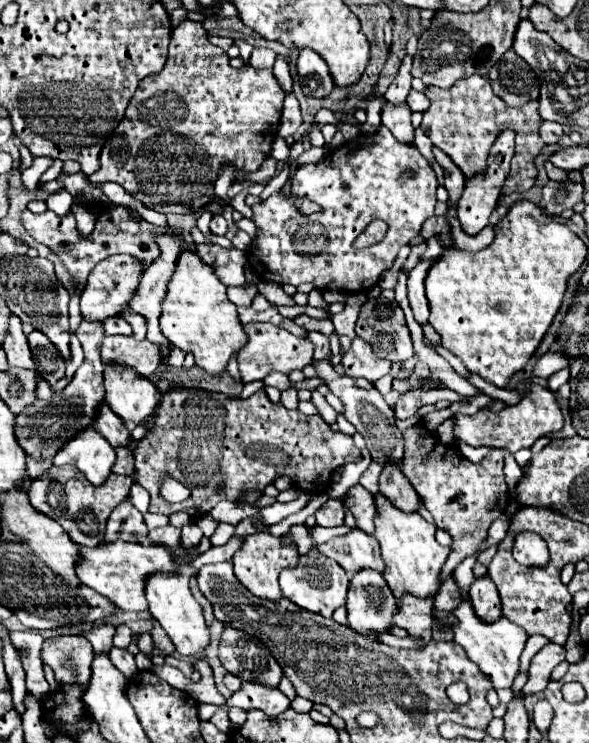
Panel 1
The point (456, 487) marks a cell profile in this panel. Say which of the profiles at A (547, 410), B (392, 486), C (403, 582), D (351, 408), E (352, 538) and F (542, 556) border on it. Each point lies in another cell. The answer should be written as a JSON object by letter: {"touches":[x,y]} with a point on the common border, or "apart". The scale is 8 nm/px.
{"A":{"touches":[499,448]},"B":{"touches":[409,482]},"C":{"touches":[443,565]},"D":{"touches":[403,446]},"E":"apart","F":"apart"}

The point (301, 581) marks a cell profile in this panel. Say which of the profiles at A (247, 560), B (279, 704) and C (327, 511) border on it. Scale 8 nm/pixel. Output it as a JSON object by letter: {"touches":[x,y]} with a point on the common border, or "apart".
{"A":{"touches":[281,571]},"B":"apart","C":"apart"}

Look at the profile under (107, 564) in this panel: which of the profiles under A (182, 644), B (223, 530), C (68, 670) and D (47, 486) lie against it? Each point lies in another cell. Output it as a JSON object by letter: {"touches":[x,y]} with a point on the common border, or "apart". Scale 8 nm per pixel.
{"A":{"touches":[151,575]},"B":"apart","C":"apart","D":{"touches":[90,547]}}

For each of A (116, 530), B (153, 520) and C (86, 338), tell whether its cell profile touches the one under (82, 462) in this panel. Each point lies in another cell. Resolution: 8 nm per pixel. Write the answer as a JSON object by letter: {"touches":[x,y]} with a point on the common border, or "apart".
{"A":"apart","B":"apart","C":{"touches":[69,439]}}

